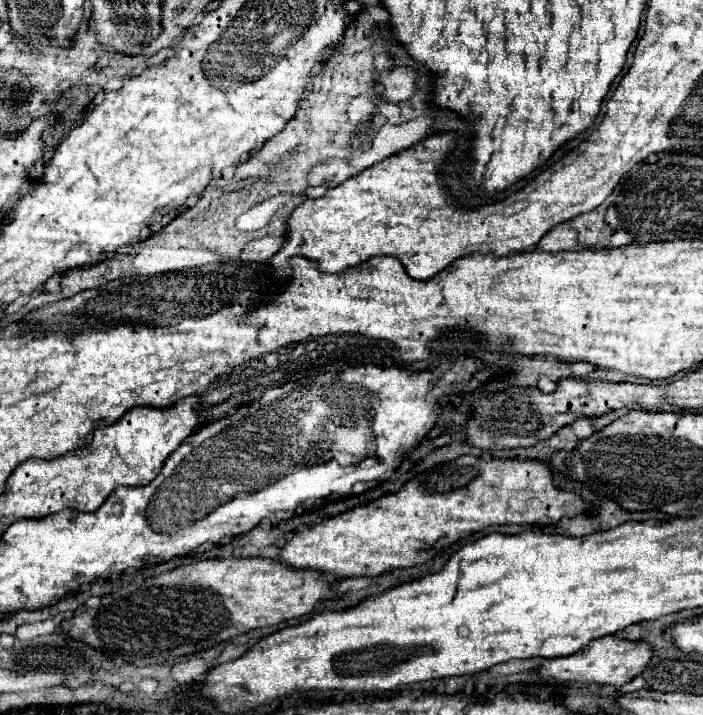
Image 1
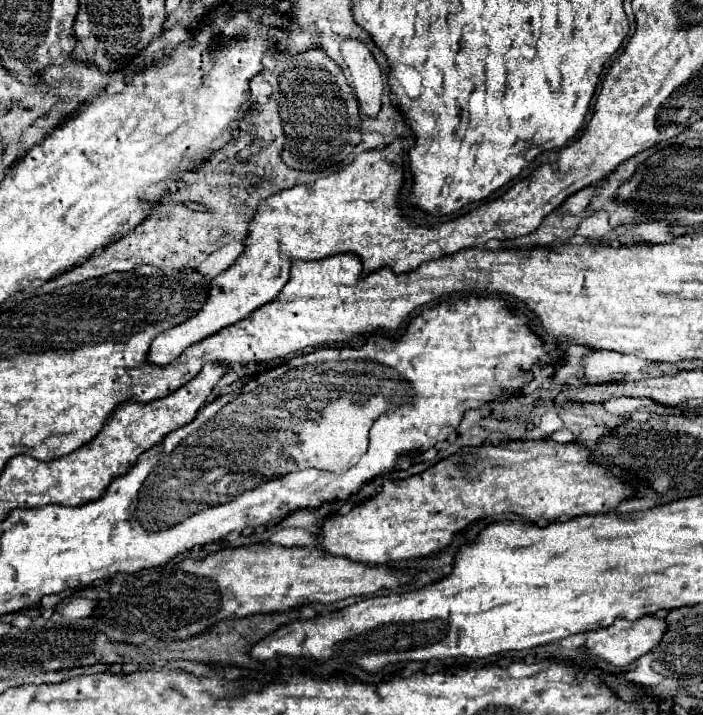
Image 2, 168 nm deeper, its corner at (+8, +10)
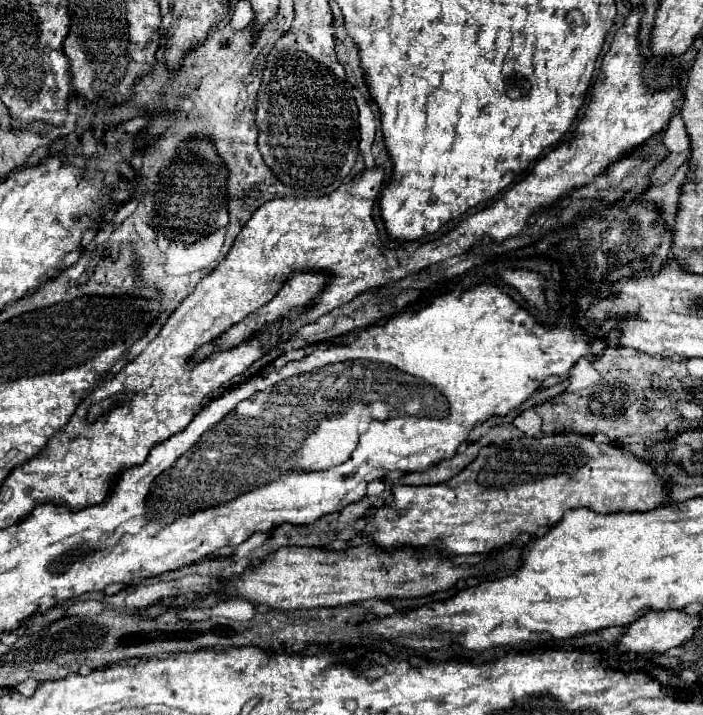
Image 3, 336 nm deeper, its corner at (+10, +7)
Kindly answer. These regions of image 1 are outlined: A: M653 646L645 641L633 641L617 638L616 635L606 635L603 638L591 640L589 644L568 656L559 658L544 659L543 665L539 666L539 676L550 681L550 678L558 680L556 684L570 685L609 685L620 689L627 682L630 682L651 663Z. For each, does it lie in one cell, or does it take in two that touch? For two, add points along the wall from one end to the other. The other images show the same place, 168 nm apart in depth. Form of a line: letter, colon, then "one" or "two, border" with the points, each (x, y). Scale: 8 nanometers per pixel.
A: one

